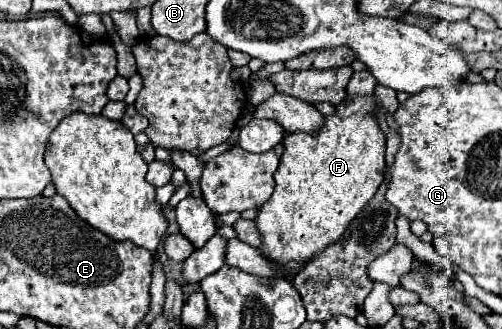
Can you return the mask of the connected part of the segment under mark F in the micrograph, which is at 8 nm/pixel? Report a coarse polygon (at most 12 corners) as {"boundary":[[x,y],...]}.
{"boundary":[[374,94],[292,132],[254,220],[308,262],[380,188]]}

